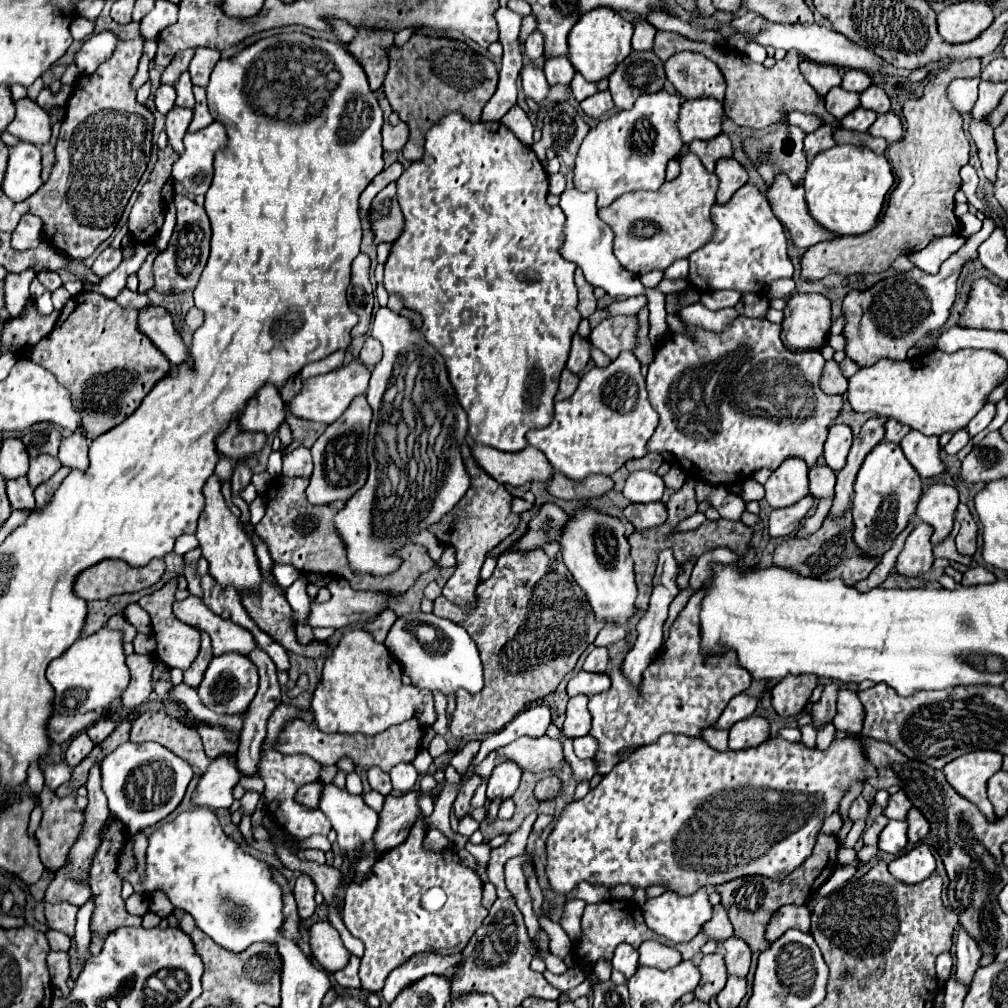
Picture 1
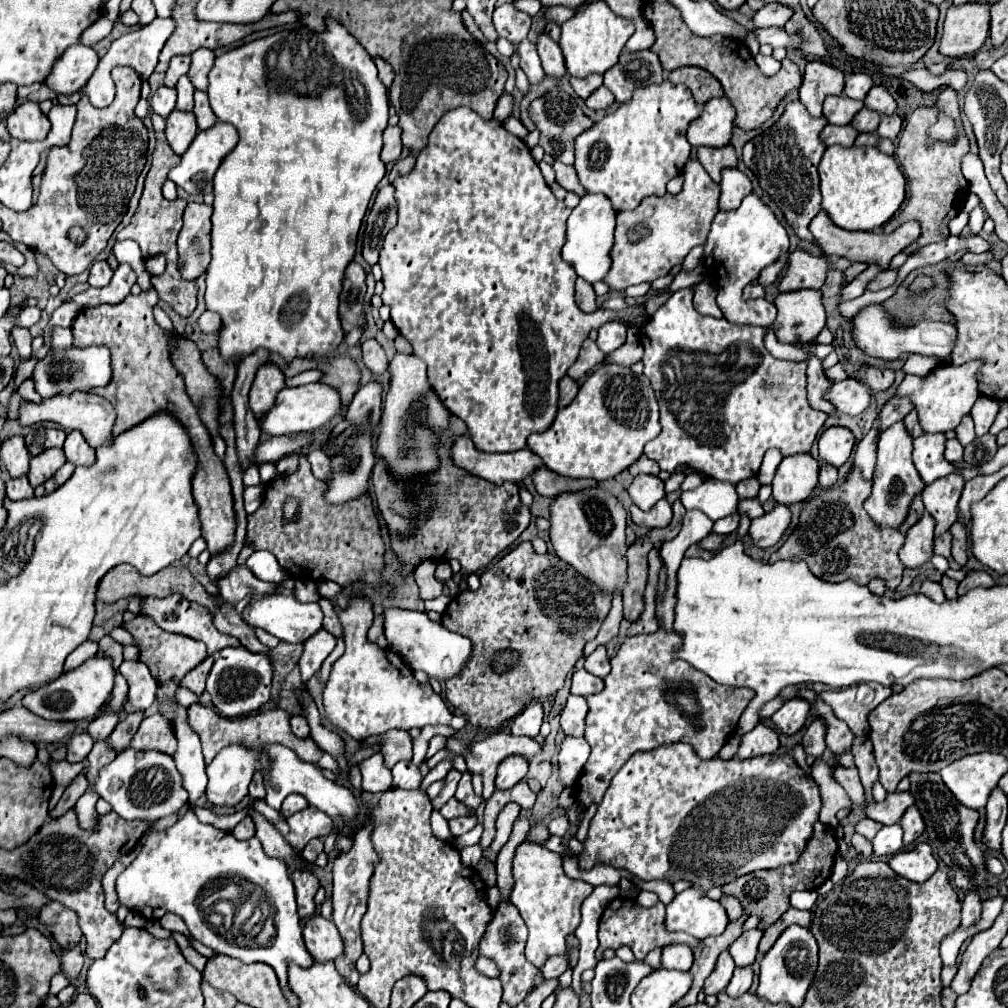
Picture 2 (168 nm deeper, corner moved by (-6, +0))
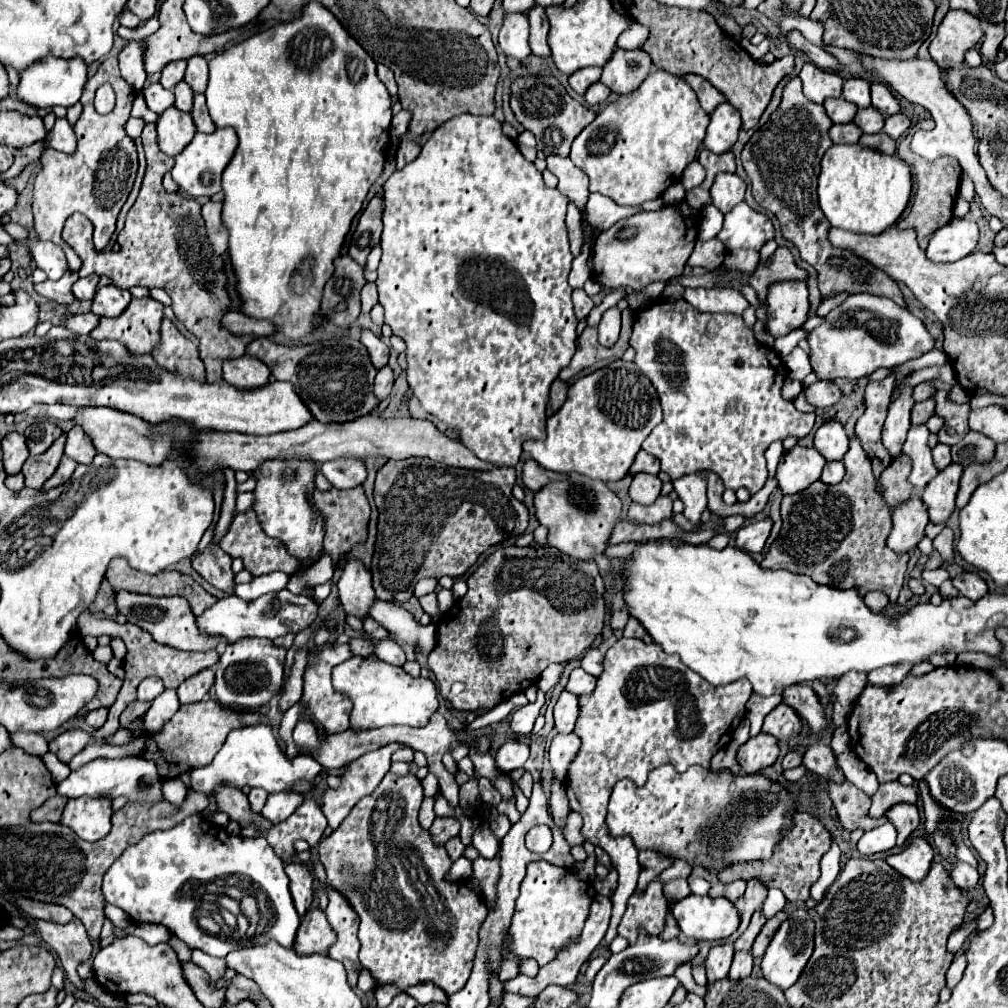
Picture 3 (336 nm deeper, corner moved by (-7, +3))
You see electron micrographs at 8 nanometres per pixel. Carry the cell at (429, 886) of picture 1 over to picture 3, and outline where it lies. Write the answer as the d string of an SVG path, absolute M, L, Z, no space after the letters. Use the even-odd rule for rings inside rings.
M389 771L381 785L369 797L363 797L329 837L321 839L319 861L327 871L325 887L343 893L359 915L359 959L371 971L377 985L395 985L405 991L411 985L433 981L451 995L467 983L479 943L477 933L487 917L487 907L483 897L473 893L465 883L445 879L451 859L443 847L433 845L429 831L419 827L417 811L421 803L423 787L419 779L411 773L399 777Z

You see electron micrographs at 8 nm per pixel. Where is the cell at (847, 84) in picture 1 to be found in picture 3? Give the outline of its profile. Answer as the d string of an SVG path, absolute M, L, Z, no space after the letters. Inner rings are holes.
M851 77L843 83L843 99L855 103L859 109L867 109L871 105L871 97L869 97L869 81L867 79L857 79Z

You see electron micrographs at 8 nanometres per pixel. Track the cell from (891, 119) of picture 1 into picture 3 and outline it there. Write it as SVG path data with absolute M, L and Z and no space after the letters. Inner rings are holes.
M895 113L895 115L889 115L887 119L885 119L885 127L883 127L883 131L891 137L891 139L901 139L907 131L909 131L909 127L911 127L911 121L903 115L903 113Z

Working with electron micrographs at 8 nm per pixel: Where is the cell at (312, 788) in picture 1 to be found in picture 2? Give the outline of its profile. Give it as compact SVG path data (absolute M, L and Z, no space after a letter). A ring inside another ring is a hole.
M290 794L290 796L284 800L280 812L282 812L284 816L292 816L294 812L300 812L300 810L304 810L304 808L308 808L308 806L310 806L310 804L308 804L308 800L306 800L304 796L300 796L300 794Z

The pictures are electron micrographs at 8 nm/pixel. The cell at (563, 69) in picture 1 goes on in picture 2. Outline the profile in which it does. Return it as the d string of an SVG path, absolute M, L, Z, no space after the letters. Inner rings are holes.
M542 34L538 38L538 50L540 50L538 54L542 58L542 68L544 68L546 76L564 78L568 74L566 72L566 62L564 62L564 56L562 56L562 48L548 34Z

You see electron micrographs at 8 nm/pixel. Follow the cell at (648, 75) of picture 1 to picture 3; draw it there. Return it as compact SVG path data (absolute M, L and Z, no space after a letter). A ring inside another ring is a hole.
M615 49L607 65L603 67L601 83L607 85L613 93L629 93L637 89L641 81L649 75L651 65L651 57L641 49Z

